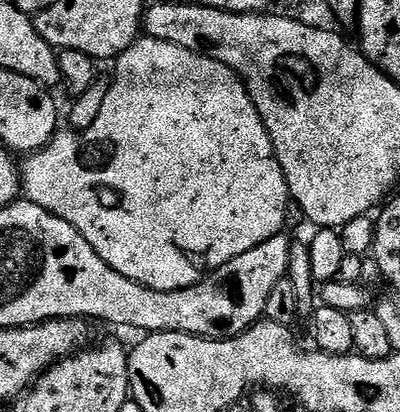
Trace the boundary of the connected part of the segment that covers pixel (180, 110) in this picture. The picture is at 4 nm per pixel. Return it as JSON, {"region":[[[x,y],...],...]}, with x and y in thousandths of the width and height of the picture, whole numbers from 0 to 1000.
{"region":[[[353,92],[338,107],[328,107],[318,121],[288,138],[288,155],[290,187],[270,204],[255,269],[205,325],[210,352],[203,359],[180,359],[183,323],[150,316],[113,359],[78,371],[63,386],[70,391],[63,393],[60,408],[55,398],[58,483],[85,490],[105,500],[105,510],[133,515],[145,529],[175,539],[175,549],[185,549],[185,558],[195,558],[195,568],[205,568],[205,578],[215,578],[215,587],[235,597],[245,626],[255,626],[255,636],[265,636],[265,646],[275,646],[295,665],[345,684],[358,699],[408,709],[485,694],[523,660],[540,660],[555,646],[565,646],[565,636],[595,626],[595,617],[615,617],[615,607],[635,607],[635,597],[655,597],[655,587],[703,570],[713,561],[710,532],[720,524],[720,495],[725,505],[720,444],[690,381],[685,354],[675,345],[675,325],[600,182],[575,170],[575,160],[555,160],[555,150],[378,92]]]}

